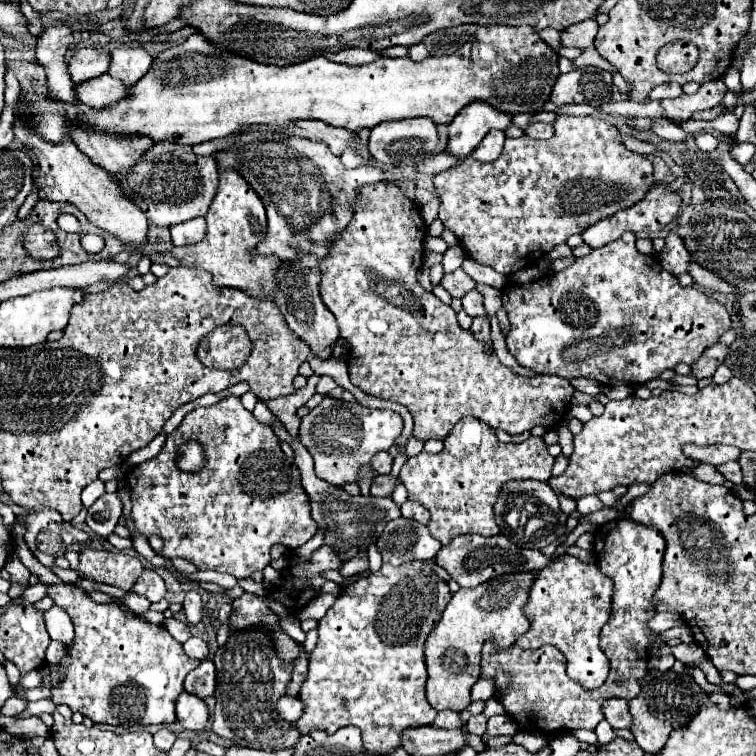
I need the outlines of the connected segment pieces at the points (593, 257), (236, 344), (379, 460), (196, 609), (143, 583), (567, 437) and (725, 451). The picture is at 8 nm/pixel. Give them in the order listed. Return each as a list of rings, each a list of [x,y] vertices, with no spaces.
[[[624,233],[620,239],[592,249],[590,255],[576,259],[574,265],[560,273],[546,273],[536,281],[512,283],[502,289],[502,305],[512,325],[506,343],[522,367],[566,379],[588,377],[608,387],[636,387],[656,379],[666,369],[674,369],[678,363],[692,365],[704,349],[718,343],[722,333],[730,329],[726,307],[704,291],[680,287],[678,279],[662,269],[656,257],[642,255],[634,241],[634,233]]]
[[[224,325],[200,341],[200,361],[216,369],[236,369],[250,355],[250,339],[242,327]]]
[[[380,451],[380,453],[376,453],[376,457],[372,459],[372,467],[374,467],[376,473],[384,475],[384,473],[390,473],[392,461],[394,461],[394,457],[392,457],[388,451]]]
[[[186,591],[186,597],[184,597],[184,613],[186,613],[186,619],[190,625],[200,625],[202,623],[202,615],[204,615],[204,609],[202,609],[202,599],[200,599],[200,593],[198,591]]]
[[[144,569],[142,571],[142,575],[134,583],[132,591],[138,593],[138,595],[144,595],[152,603],[164,599],[164,595],[166,595],[166,587],[164,587],[162,577],[156,571],[152,571],[152,569]]]
[[[562,425],[560,429],[558,429],[558,435],[560,435],[560,447],[562,447],[562,455],[564,457],[570,457],[572,455],[572,433],[570,433],[570,429],[566,427],[566,425]]]
[[[686,445],[684,453],[696,461],[704,461],[704,463],[712,463],[712,465],[722,465],[726,461],[740,459],[740,449],[730,447],[730,445],[710,445],[710,447]]]

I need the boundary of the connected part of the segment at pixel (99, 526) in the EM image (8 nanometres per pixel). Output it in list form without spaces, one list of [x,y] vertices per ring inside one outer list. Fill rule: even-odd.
[[[104,493],[88,509],[86,523],[96,535],[106,539],[114,531],[114,527],[118,525],[120,515],[122,515],[122,503],[120,503],[118,495],[116,493]]]

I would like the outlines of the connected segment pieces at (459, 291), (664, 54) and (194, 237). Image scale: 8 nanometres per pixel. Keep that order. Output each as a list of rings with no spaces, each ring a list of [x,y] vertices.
[[[456,269],[452,273],[446,273],[442,283],[440,283],[452,297],[464,297],[470,289],[476,287],[476,283],[462,271],[462,269]]]
[[[678,41],[660,49],[657,65],[664,73],[686,73],[698,61],[698,49],[692,43]]]
[[[196,217],[192,221],[172,225],[170,233],[172,233],[174,245],[178,245],[178,247],[192,245],[192,243],[198,243],[206,235],[206,221],[204,221],[204,217]]]

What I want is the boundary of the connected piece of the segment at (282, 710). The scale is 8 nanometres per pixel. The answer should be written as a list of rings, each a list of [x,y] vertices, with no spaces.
[[[284,695],[282,701],[276,703],[276,711],[278,711],[278,715],[280,715],[284,721],[294,723],[294,721],[300,717],[300,713],[302,713],[302,703],[300,703],[298,697],[286,697],[286,695]]]

